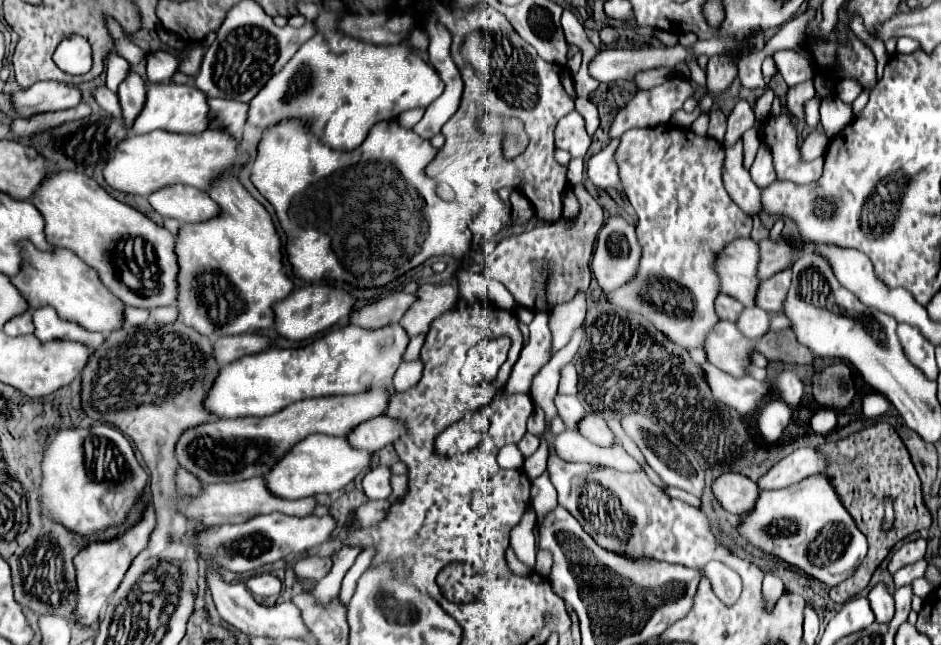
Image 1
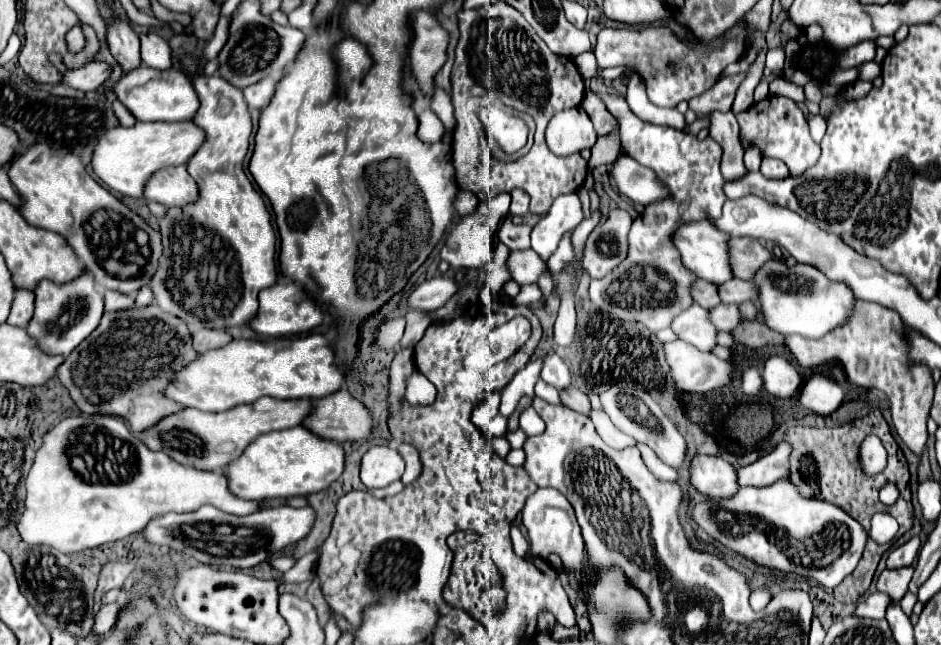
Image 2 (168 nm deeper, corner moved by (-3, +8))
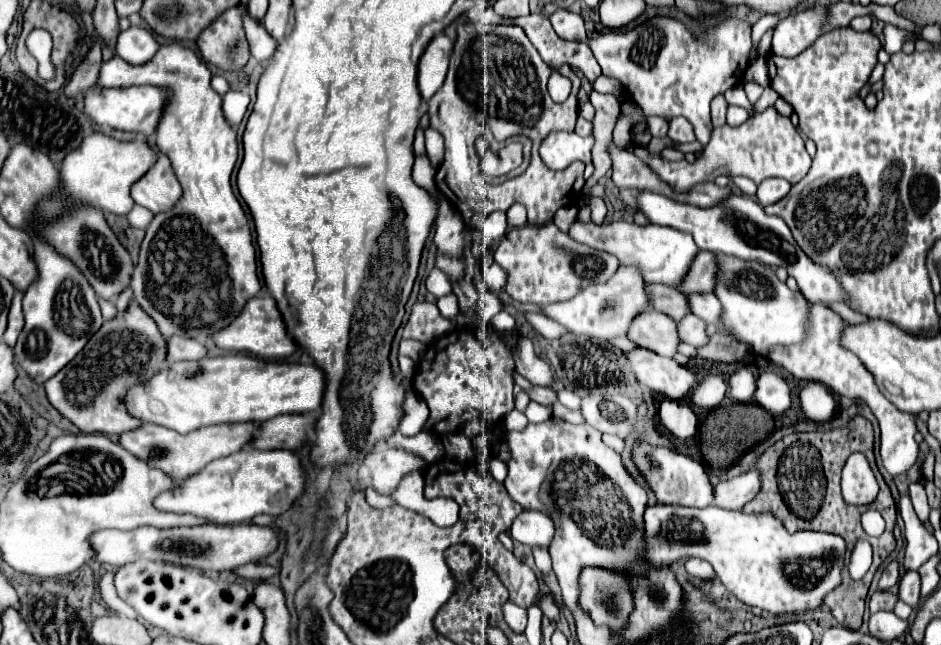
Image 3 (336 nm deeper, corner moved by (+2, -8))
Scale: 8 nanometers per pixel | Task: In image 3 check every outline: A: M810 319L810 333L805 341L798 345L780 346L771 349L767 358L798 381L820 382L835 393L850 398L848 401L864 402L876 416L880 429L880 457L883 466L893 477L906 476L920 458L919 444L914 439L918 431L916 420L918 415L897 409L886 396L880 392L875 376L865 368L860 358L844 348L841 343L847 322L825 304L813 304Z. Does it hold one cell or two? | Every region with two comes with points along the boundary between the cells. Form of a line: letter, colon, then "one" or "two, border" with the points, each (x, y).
A: one

